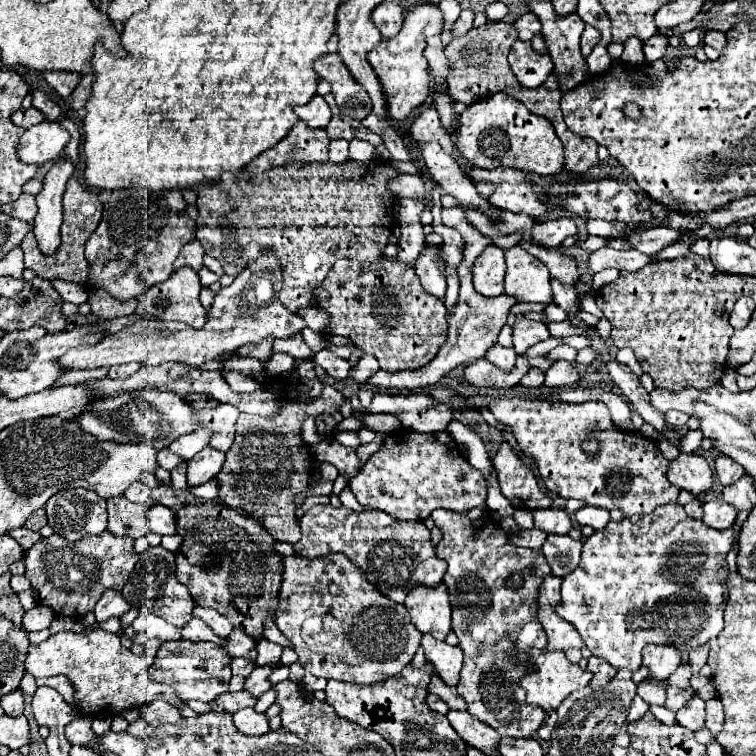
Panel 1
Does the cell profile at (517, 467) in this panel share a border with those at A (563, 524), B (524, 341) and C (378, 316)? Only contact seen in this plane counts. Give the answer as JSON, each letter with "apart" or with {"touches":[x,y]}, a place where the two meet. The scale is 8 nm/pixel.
{"A":{"touches":[541,509]},"B":"apart","C":"apart"}

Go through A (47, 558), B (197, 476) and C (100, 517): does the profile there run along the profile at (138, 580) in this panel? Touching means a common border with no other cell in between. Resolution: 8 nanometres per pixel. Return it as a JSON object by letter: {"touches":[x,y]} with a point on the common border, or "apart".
{"A":{"touches":[129,573]},"B":"apart","C":"apart"}

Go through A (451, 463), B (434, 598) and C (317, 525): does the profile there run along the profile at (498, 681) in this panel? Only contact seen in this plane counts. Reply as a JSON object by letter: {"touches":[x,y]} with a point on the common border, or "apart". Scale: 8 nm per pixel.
{"A":{"touches":[446,508]},"B":{"touches":[449,603]},"C":{"touches":[443,560]}}

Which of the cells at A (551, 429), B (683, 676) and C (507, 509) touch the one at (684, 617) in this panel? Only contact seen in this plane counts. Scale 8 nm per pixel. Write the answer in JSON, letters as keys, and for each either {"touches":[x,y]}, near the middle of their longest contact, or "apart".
{"A":{"touches":[653,511]},"B":"apart","C":"apart"}

